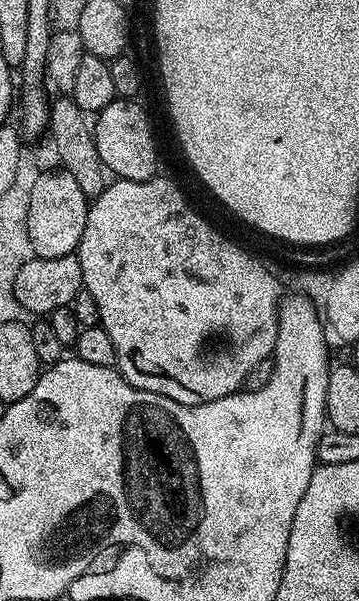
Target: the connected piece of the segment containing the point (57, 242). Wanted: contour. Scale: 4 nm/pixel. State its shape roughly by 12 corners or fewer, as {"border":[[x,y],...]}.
{"border":[[76,177],[33,186],[28,238],[39,259],[73,255],[88,200]]}

